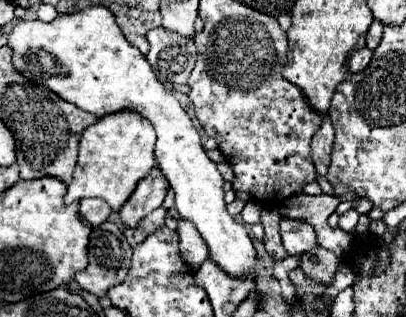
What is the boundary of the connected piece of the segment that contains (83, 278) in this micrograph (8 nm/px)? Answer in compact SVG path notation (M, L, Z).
M103 222L101 226L95 226L91 232L91 240L89 240L89 264L85 270L81 270L75 280L77 284L95 294L95 296L105 296L109 292L109 288L121 284L127 278L129 272L129 264L131 264L131 246L125 240L123 228L117 226L115 222Z

